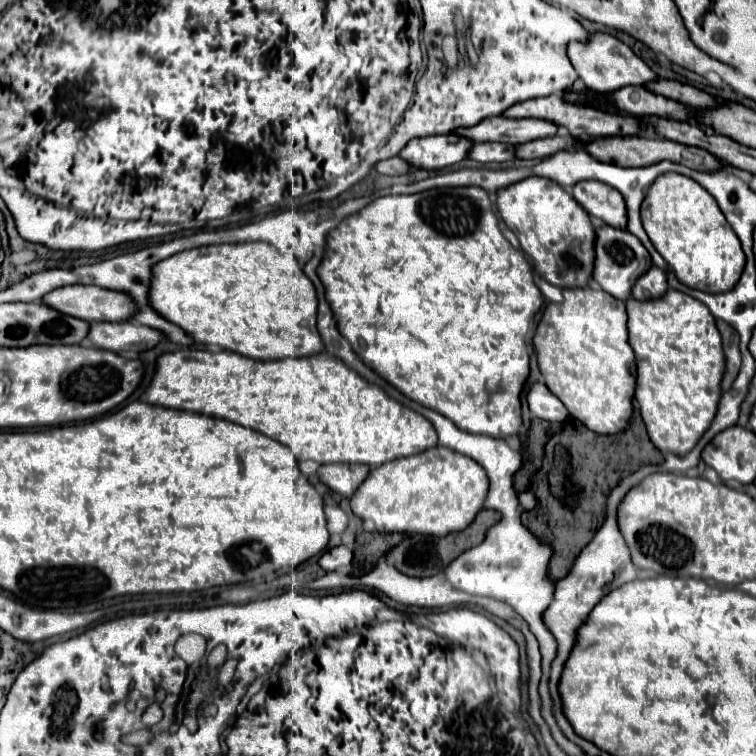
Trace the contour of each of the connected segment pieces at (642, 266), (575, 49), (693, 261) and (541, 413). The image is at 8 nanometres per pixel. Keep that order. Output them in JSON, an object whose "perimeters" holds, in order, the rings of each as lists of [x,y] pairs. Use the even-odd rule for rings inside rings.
{"perimeters":[[[[608,224],[596,228],[594,252],[596,252],[596,260],[594,260],[592,280],[598,282],[604,292],[612,294],[618,300],[628,300],[634,282],[652,266],[648,250],[640,244],[640,240],[636,236],[632,236],[628,230],[612,228]]],[[[594,32],[586,40],[580,40],[580,42],[576,40],[568,44],[566,52],[568,52],[570,64],[578,72],[580,82],[588,90],[594,90],[600,94],[610,94],[624,86],[642,86],[650,80],[656,80],[656,74],[624,42],[620,42],[616,36],[606,32]]],[[[674,172],[658,176],[644,196],[640,216],[650,242],[682,284],[712,294],[734,288],[746,262],[740,240],[732,228],[728,230],[716,200],[698,182]]],[[[542,382],[530,384],[528,394],[526,394],[526,402],[528,402],[530,412],[542,420],[562,422],[568,416],[564,404],[556,396],[552,396],[552,392]]]]}

